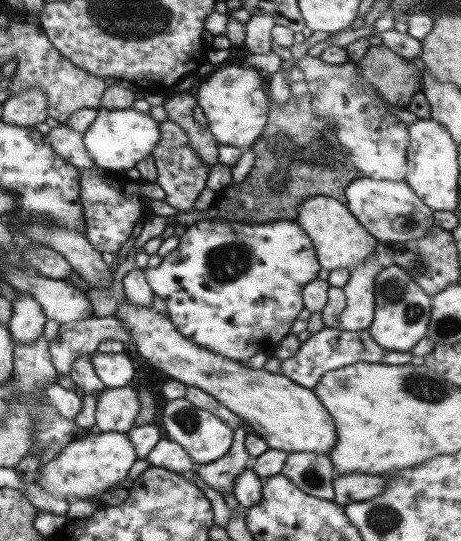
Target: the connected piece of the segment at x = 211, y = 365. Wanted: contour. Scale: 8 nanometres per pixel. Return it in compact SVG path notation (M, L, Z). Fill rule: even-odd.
M126 299L118 304L114 319L118 319L136 346L138 356L170 380L184 386L198 388L209 394L245 424L248 424L270 449L285 453L324 453L336 442L333 418L320 404L317 396L302 386L297 386L282 375L263 369L246 368L237 361L214 354L191 340L184 338L176 327L153 307L140 308L128 304Z

